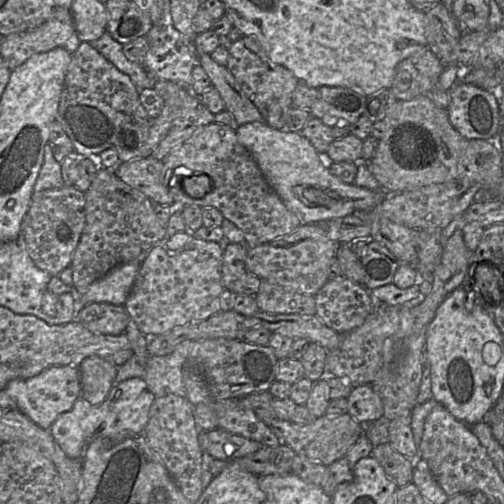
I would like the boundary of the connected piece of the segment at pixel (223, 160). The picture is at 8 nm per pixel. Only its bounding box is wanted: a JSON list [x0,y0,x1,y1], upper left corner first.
[162,123,301,247]

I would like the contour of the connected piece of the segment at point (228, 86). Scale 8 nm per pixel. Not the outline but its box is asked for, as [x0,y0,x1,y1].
[197,54,265,125]

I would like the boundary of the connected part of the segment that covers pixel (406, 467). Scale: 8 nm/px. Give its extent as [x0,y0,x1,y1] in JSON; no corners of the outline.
[371,443,412,487]

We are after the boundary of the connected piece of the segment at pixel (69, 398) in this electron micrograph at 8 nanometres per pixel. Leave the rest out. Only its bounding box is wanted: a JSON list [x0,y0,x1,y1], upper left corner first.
[3,366,81,430]

